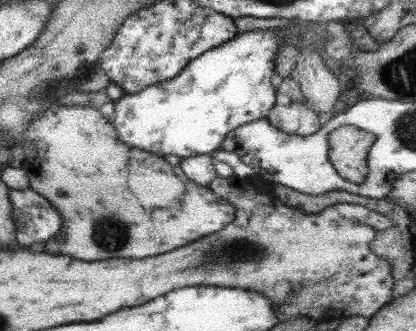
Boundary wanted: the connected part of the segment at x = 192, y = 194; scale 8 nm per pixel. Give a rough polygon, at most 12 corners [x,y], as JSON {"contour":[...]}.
{"contour":[[52,106],[20,139],[62,219],[46,254],[146,258],[234,206]]}

